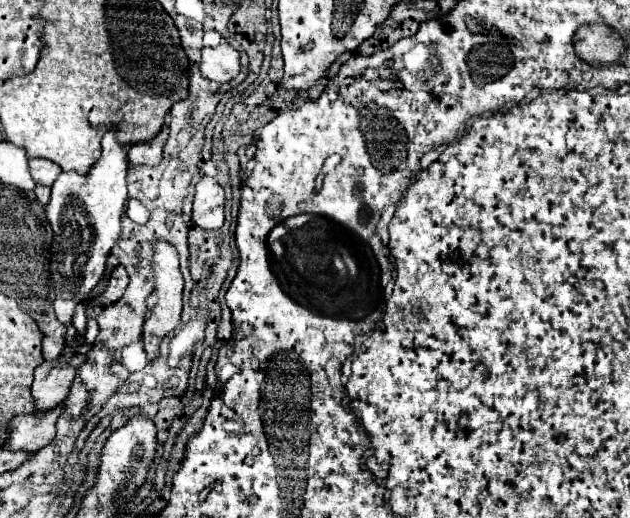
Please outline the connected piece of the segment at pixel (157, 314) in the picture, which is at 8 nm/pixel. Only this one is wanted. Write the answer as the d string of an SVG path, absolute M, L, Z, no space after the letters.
M154 240L152 244L154 248L154 256L152 256L152 272L154 272L154 294L156 294L156 304L150 310L150 318L146 318L144 322L144 330L142 330L142 340L148 352L148 360L158 356L158 344L160 340L170 334L172 330L176 330L176 326L180 324L180 314L182 314L182 288L184 288L184 280L178 268L178 252L176 248L166 242L166 240Z

